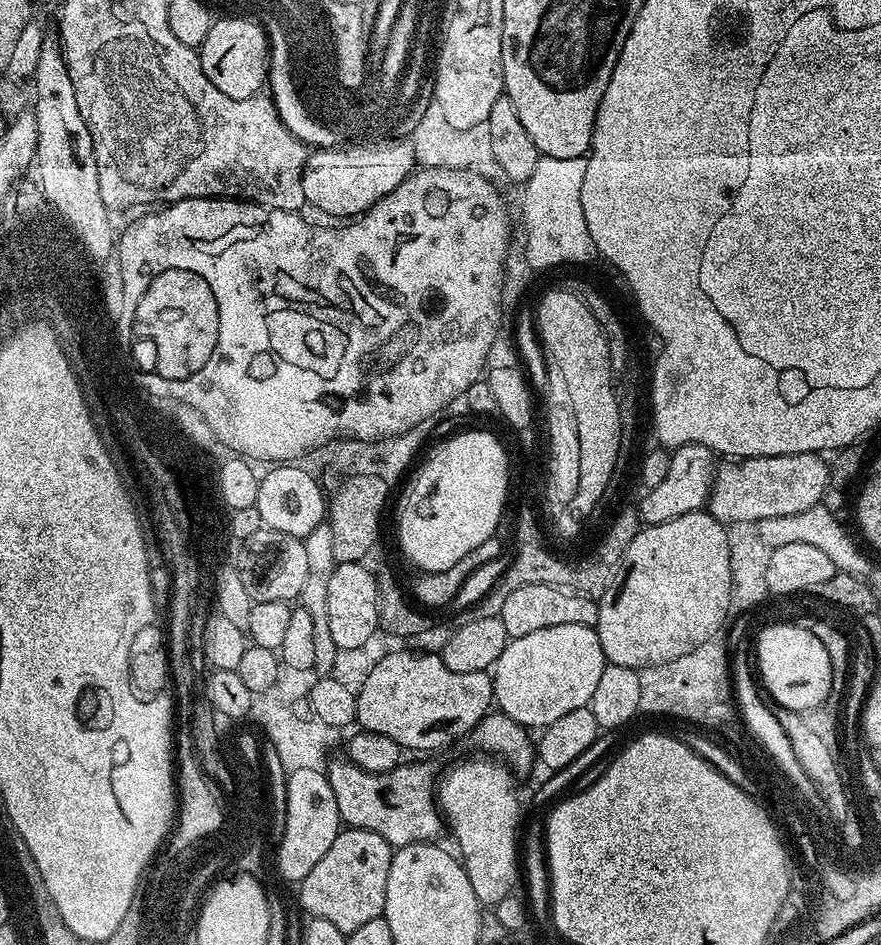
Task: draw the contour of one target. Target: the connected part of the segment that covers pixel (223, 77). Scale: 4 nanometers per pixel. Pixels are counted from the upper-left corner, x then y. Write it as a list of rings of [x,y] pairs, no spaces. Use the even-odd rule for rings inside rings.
[[[233,14],[225,20],[213,20],[210,34],[206,34],[206,42],[198,49],[206,78],[210,78],[222,94],[230,94],[230,98],[239,100],[257,95],[269,79],[270,36],[252,20]]]

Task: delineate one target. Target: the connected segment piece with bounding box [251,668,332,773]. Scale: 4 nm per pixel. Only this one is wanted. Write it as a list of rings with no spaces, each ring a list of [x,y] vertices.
[[[284,668],[273,688],[259,692],[253,697],[251,713],[258,716],[258,722],[268,736],[267,741],[272,743],[278,752],[280,764],[285,773],[294,770],[323,771],[327,765],[328,754],[326,752],[330,736],[332,736],[331,728],[322,719],[313,717],[308,721],[298,716],[292,708],[292,702],[298,699],[301,701],[307,697],[317,678],[313,671]]]

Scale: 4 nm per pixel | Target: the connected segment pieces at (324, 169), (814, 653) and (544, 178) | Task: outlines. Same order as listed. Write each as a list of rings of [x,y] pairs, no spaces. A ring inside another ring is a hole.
[[[400,140],[393,144],[382,143],[377,143],[377,148],[365,146],[355,150],[337,150],[335,147],[325,147],[313,151],[304,163],[302,174],[305,201],[328,216],[355,218],[364,215],[417,167],[411,143],[404,141],[403,144]]]
[[[803,623],[772,624],[762,629],[756,640],[754,664],[763,691],[769,697],[772,695],[779,707],[808,714],[811,708],[818,707],[827,696],[833,695],[830,654],[826,654],[826,646],[822,646]]]
[[[541,156],[534,174],[523,185],[526,254],[534,270],[556,268],[559,264],[588,264],[597,259],[594,238],[586,230],[586,214],[582,214],[582,178],[586,178],[586,159]]]

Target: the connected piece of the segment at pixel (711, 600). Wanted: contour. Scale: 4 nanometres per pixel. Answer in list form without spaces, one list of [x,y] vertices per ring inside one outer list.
[[[707,510],[682,514],[682,518],[674,518],[674,522],[641,527],[634,542],[630,542],[626,554],[620,559],[620,567],[608,583],[604,596],[598,600],[600,609],[595,629],[607,663],[637,670],[649,668],[656,666],[659,659],[672,660],[691,644],[700,644],[713,633],[716,623],[723,617],[726,603],[723,540],[727,529]]]

